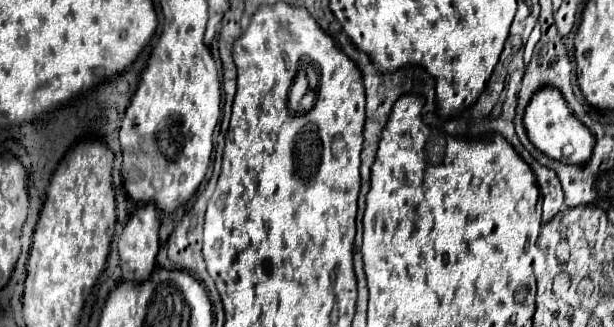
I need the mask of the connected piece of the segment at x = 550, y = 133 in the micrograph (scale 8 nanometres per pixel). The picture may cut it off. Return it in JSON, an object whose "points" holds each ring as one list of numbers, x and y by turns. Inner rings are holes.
{"points":[[553,87,539,89,531,99,523,121,531,143,547,157,567,165,583,165,587,163,587,159,591,159,591,151,595,149,595,137,591,135,587,125,583,125,573,115,573,111,567,105,567,99,563,99,563,93,559,89]]}

